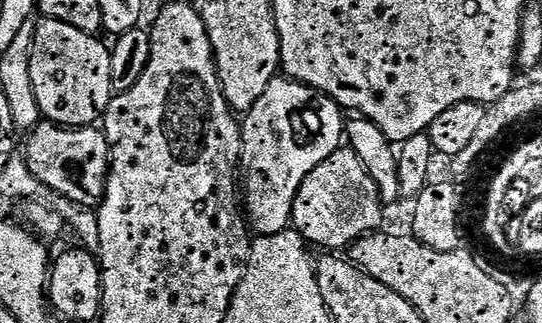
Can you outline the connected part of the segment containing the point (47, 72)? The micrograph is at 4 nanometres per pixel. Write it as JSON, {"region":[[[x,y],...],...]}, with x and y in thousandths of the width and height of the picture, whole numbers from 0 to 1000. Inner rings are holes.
{"region":[[[76,59],[55,167],[55,248],[76,362],[122,396],[151,396],[151,328],[199,328],[210,294],[203,254],[201,139],[185,118],[137,93],[122,68]]]}

